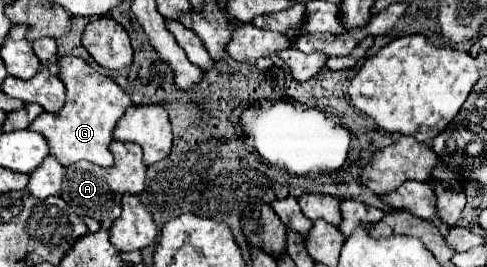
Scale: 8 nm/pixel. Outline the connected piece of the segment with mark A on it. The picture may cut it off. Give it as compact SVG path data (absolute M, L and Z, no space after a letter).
M114 141L110 143L110 153L114 155L114 165L104 169L94 163L72 163L66 167L66 175L62 181L60 197L70 203L70 207L80 217L92 217L100 223L114 221L122 211L122 195L126 193L142 193L142 183L146 179L146 165L142 161L142 149L134 143L122 143Z

